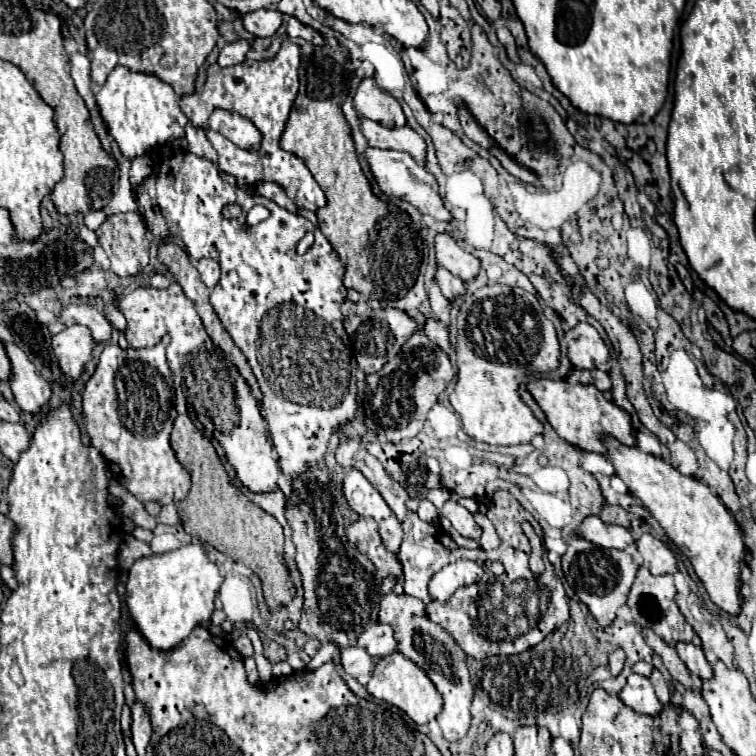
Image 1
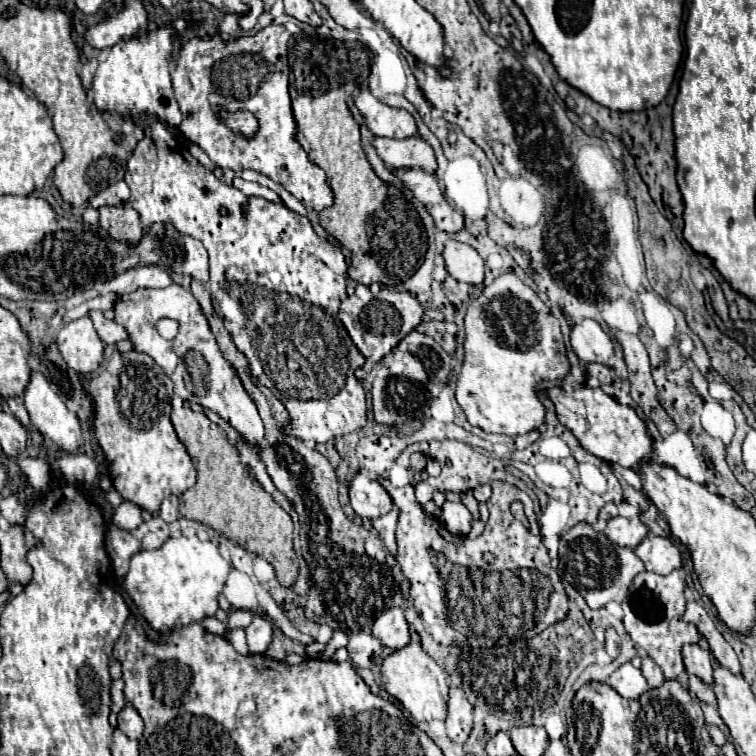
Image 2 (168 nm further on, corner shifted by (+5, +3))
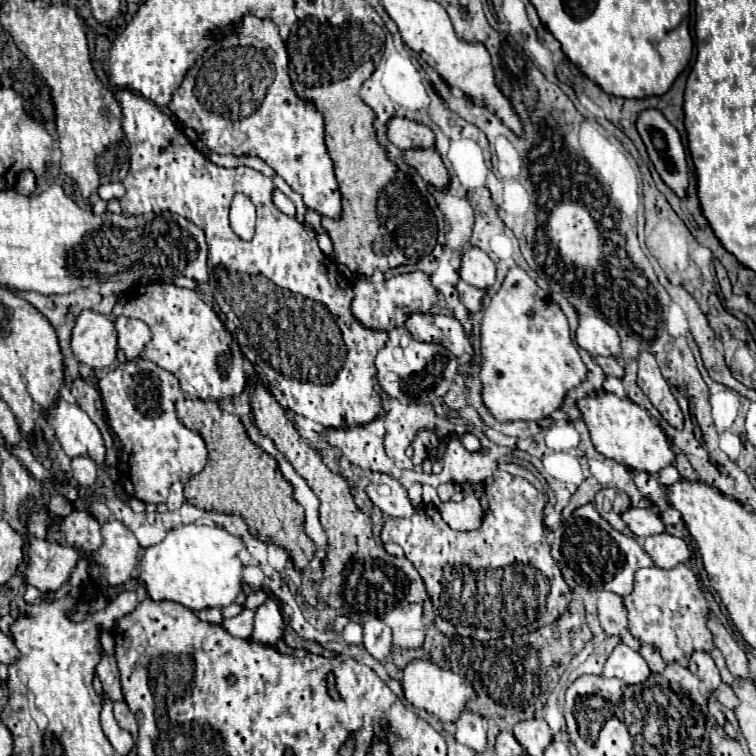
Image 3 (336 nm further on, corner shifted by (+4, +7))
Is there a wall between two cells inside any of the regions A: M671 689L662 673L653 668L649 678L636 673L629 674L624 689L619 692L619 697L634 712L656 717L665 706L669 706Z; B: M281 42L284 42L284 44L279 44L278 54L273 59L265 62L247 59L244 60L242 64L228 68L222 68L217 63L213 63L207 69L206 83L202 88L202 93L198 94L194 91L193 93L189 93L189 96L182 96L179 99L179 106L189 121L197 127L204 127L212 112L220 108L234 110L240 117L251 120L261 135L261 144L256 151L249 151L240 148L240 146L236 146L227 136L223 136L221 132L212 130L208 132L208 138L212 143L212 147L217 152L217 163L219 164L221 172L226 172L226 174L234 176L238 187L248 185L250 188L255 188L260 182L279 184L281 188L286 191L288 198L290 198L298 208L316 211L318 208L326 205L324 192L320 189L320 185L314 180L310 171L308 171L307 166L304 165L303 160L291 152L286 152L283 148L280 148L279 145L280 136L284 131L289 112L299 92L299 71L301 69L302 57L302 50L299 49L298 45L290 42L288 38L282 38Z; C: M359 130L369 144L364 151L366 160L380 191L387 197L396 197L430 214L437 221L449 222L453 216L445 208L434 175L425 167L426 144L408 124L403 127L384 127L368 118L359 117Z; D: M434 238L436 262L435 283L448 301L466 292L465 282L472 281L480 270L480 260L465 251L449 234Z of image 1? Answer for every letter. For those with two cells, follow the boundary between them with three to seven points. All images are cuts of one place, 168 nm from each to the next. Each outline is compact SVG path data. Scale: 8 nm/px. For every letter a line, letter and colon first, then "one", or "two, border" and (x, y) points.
A: two, border (649, 678), (649, 683), (657, 699), (664, 706)
B: one
C: two, border (368, 145), (405, 151), (418, 163), (424, 165)
D: two, border (438, 265), (445, 267), (464, 283)

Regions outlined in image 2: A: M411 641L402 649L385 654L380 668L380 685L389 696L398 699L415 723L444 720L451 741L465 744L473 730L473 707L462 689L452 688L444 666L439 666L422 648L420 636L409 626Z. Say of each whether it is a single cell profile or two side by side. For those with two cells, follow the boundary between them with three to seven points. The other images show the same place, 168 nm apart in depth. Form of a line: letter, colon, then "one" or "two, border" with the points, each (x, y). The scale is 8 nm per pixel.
A: two, border (451, 687), (447, 697), (447, 713), (444, 720)

